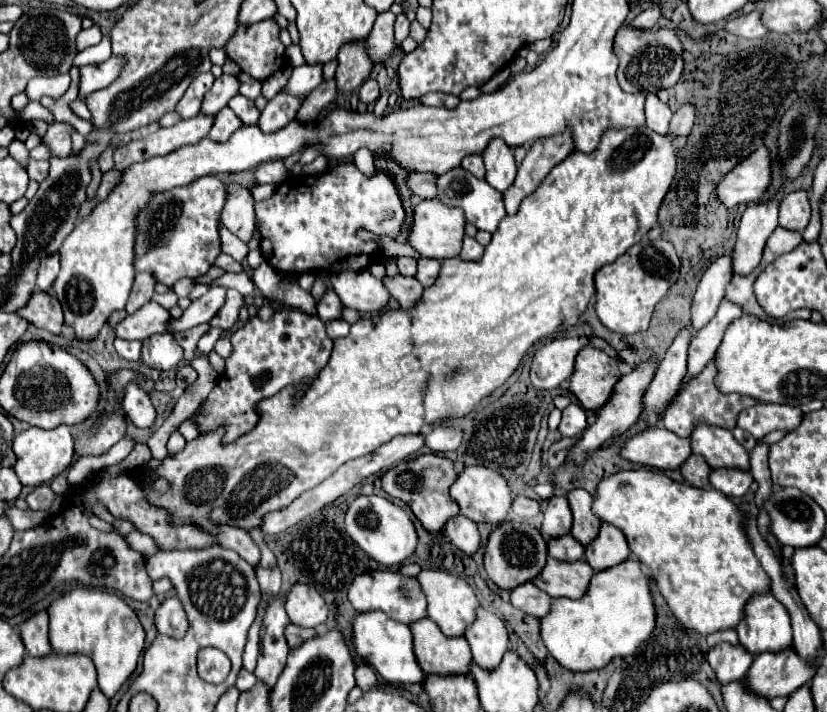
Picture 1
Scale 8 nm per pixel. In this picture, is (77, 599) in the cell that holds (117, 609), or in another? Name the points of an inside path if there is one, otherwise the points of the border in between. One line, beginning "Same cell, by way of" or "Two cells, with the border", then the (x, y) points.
Same cell, by way of (97, 599)

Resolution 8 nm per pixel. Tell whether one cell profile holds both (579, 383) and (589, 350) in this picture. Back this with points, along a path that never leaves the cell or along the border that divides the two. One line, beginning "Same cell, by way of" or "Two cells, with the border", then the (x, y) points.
Same cell, by way of (589, 369)

